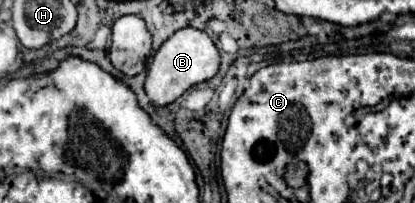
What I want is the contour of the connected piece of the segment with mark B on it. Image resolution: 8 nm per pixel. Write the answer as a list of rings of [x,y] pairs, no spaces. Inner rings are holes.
[[[185,27],[175,31],[155,53],[151,67],[147,69],[145,93],[153,105],[169,105],[181,97],[191,85],[211,79],[219,69],[219,51],[205,31]]]

